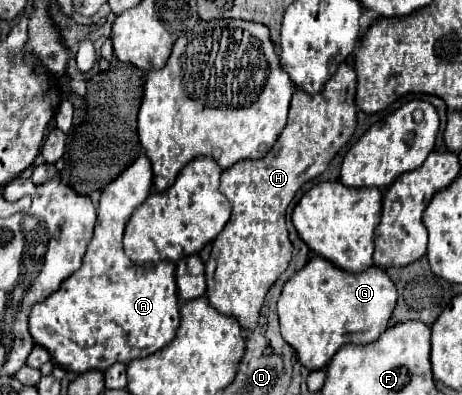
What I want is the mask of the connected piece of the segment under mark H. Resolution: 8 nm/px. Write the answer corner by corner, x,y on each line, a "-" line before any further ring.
342,63
334,77
330,77
328,85
318,95
306,95
302,89
296,89
290,103
288,123
274,143
274,147
266,153
266,157
258,161
240,161
238,165
222,171
220,191
226,195
232,217
224,231
214,239
210,259
206,261
206,299
208,303
220,311
222,315
234,317
242,329
256,329
260,309
268,289
274,281
288,269
292,259
292,243
286,231
286,209
294,199
296,191
310,179
318,177
326,171
334,155
352,139
356,129
356,71
352,65

